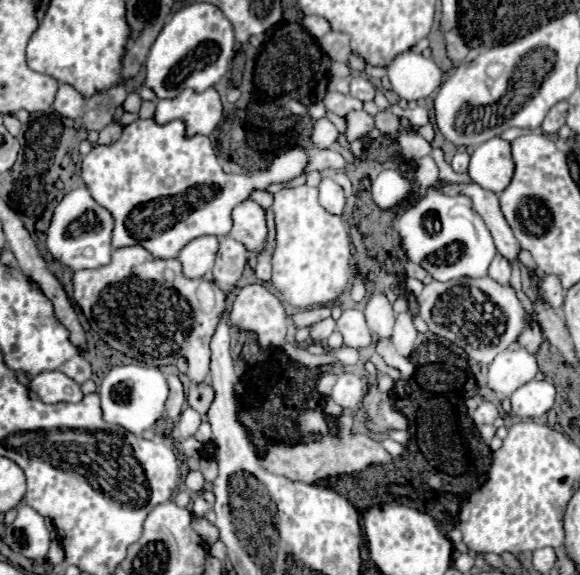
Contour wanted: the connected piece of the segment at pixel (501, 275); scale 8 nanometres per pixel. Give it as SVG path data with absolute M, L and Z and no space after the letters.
M496 253L496 257L492 259L492 265L488 269L488 275L492 279L496 279L498 283L506 285L510 281L510 263L504 261L504 257L500 257L500 253Z

